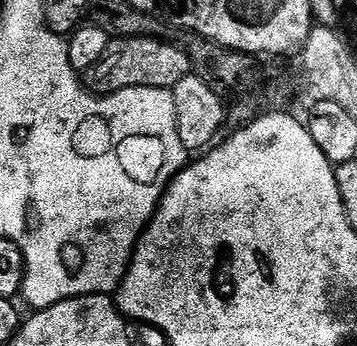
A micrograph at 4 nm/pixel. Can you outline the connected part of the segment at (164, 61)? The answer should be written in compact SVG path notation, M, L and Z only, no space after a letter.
M132 37L122 38L113 41L110 46L110 52L104 55L104 58L98 64L94 64L91 70L87 71L86 82L92 93L101 96L117 94L130 87L152 87L159 90L167 90L175 87L180 80L184 80L188 74L193 73L192 58L183 50L181 45L176 46L158 40L159 37Z

